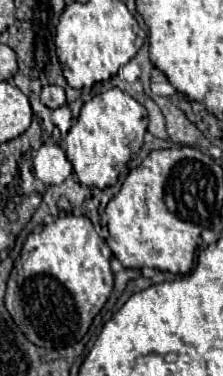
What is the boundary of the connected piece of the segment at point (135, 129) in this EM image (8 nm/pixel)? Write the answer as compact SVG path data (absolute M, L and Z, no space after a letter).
M112 87L88 103L84 103L80 117L68 131L62 145L66 147L68 161L74 167L74 175L88 187L112 187L118 181L122 167L130 161L132 151L138 151L144 143L148 127L148 111L128 93Z

